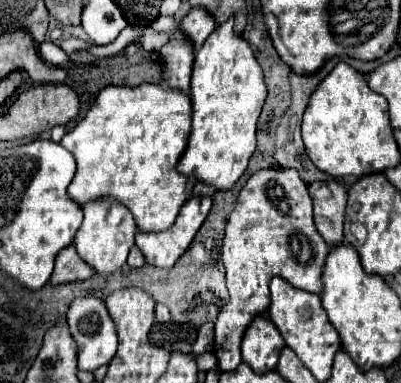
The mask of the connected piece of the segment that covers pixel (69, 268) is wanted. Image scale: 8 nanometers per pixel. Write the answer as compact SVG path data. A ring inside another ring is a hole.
M68 245L56 255L56 267L54 267L50 281L68 283L68 281L78 281L78 279L88 279L94 273L96 273L94 267L90 267L88 263L80 259L80 255L76 253L76 247Z

